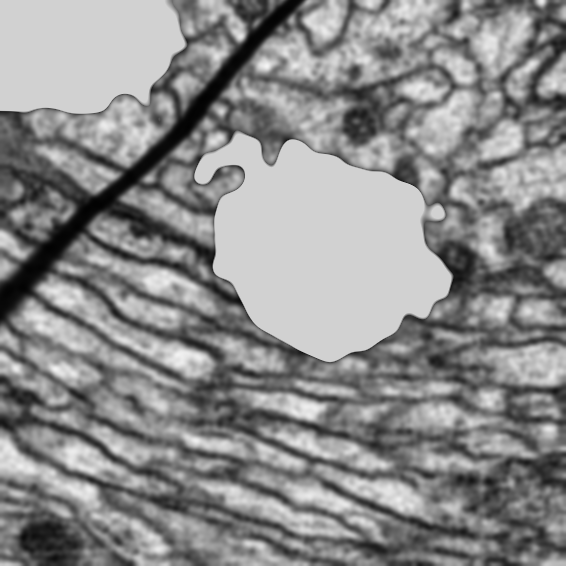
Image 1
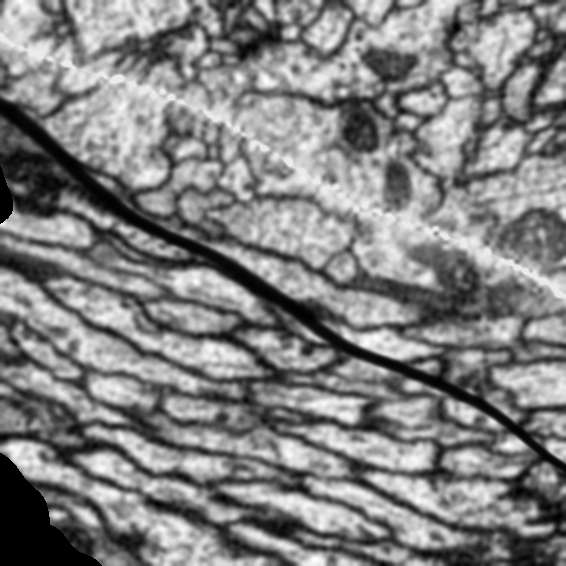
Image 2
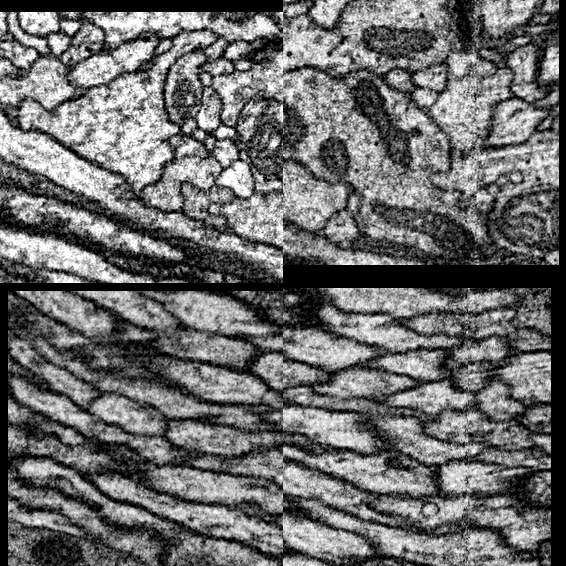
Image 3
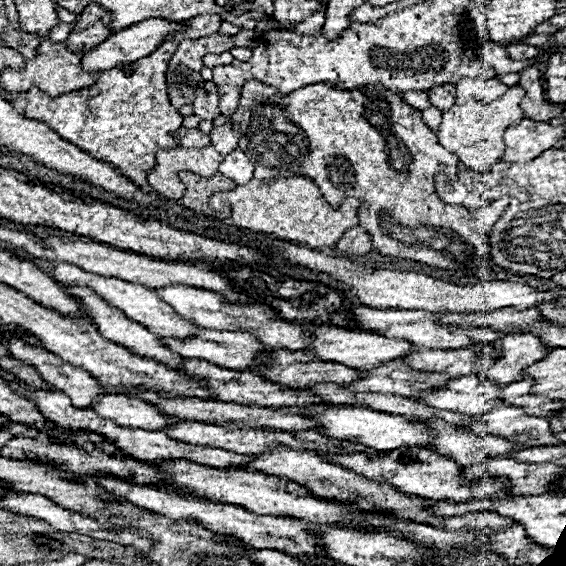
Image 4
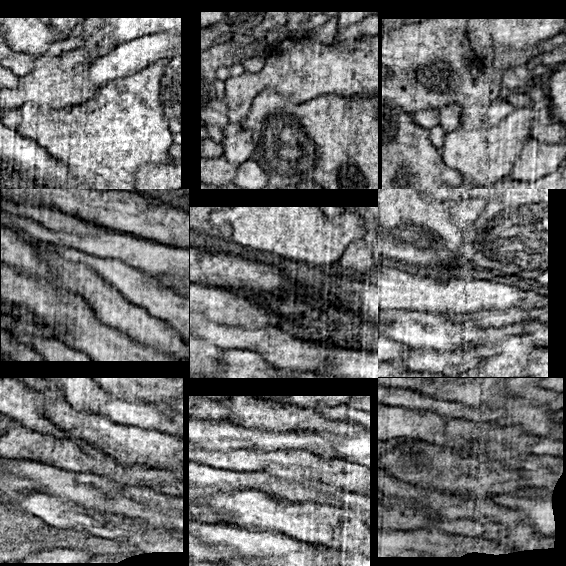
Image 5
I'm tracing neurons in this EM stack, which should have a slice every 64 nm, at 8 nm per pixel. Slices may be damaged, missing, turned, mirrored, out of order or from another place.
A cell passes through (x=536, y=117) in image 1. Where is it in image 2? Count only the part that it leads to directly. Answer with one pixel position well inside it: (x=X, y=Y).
(x=542, y=121)

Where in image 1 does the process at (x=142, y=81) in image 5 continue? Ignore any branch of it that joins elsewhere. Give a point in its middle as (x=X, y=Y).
(x=129, y=128)

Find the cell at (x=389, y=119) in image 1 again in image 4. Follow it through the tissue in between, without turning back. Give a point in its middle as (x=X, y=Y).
(x=432, y=117)

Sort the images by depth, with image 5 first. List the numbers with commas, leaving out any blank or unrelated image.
5, 4, 3, 2, 1

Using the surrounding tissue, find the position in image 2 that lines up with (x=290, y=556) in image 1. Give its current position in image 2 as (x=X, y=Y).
(x=309, y=552)

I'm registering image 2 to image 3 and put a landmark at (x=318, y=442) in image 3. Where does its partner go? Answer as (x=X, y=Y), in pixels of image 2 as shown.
(x=350, y=427)

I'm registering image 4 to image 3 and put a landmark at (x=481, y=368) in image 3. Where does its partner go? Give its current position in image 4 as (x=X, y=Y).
(x=497, y=363)

